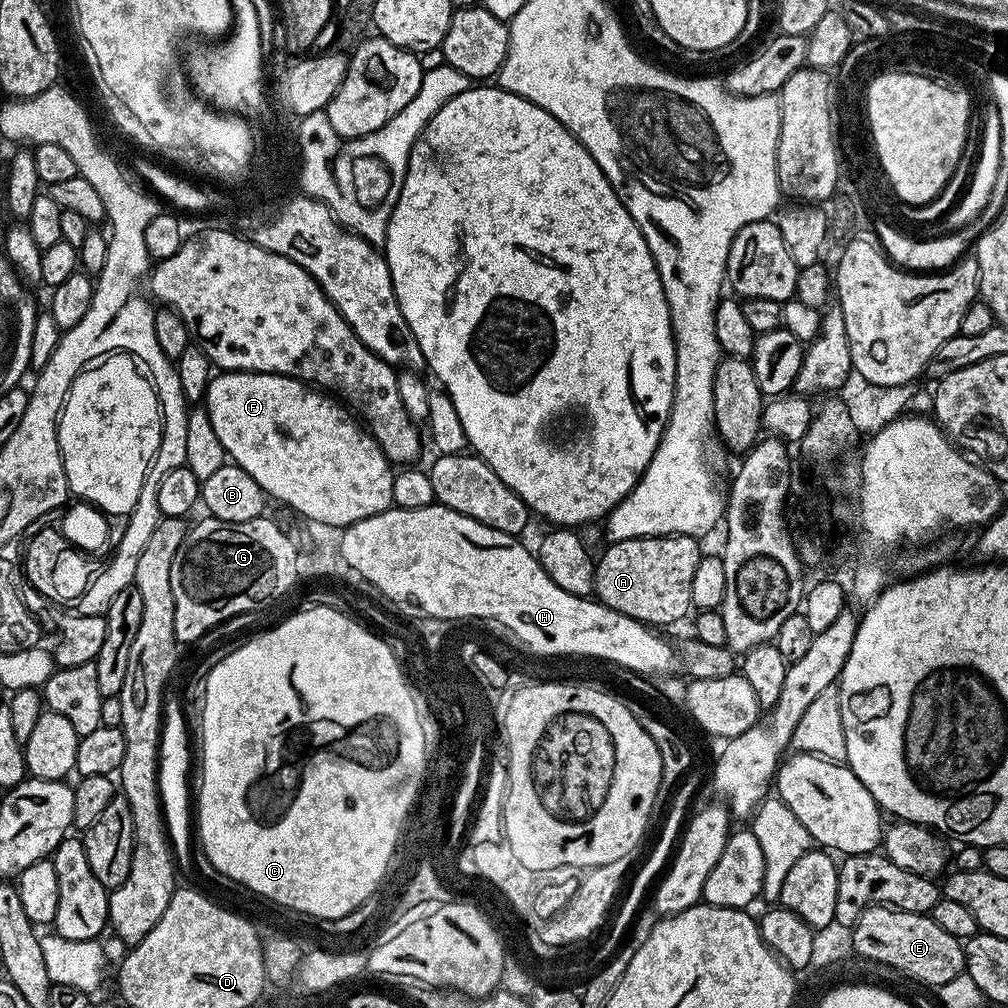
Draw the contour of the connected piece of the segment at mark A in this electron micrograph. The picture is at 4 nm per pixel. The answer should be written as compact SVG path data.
M643 536L630 538L617 544L609 543L608 549L596 560L596 573L592 587L595 599L618 614L626 614L642 624L676 624L687 612L693 611L690 586L694 586L694 570L702 555L701 541L695 536Z

